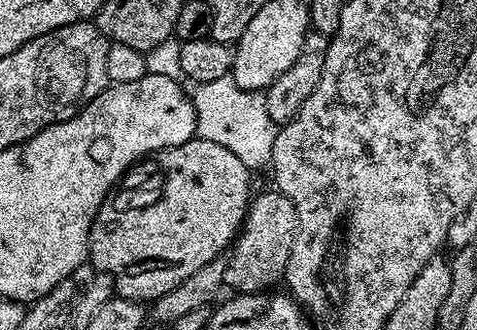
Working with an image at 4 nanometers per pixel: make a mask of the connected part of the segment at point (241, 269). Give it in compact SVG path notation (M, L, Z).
M269 189L251 197L242 229L238 231L226 258L224 280L234 294L261 294L277 287L274 285L277 282L279 285L286 277L288 256L292 256L292 244L298 234L296 208L281 190Z

